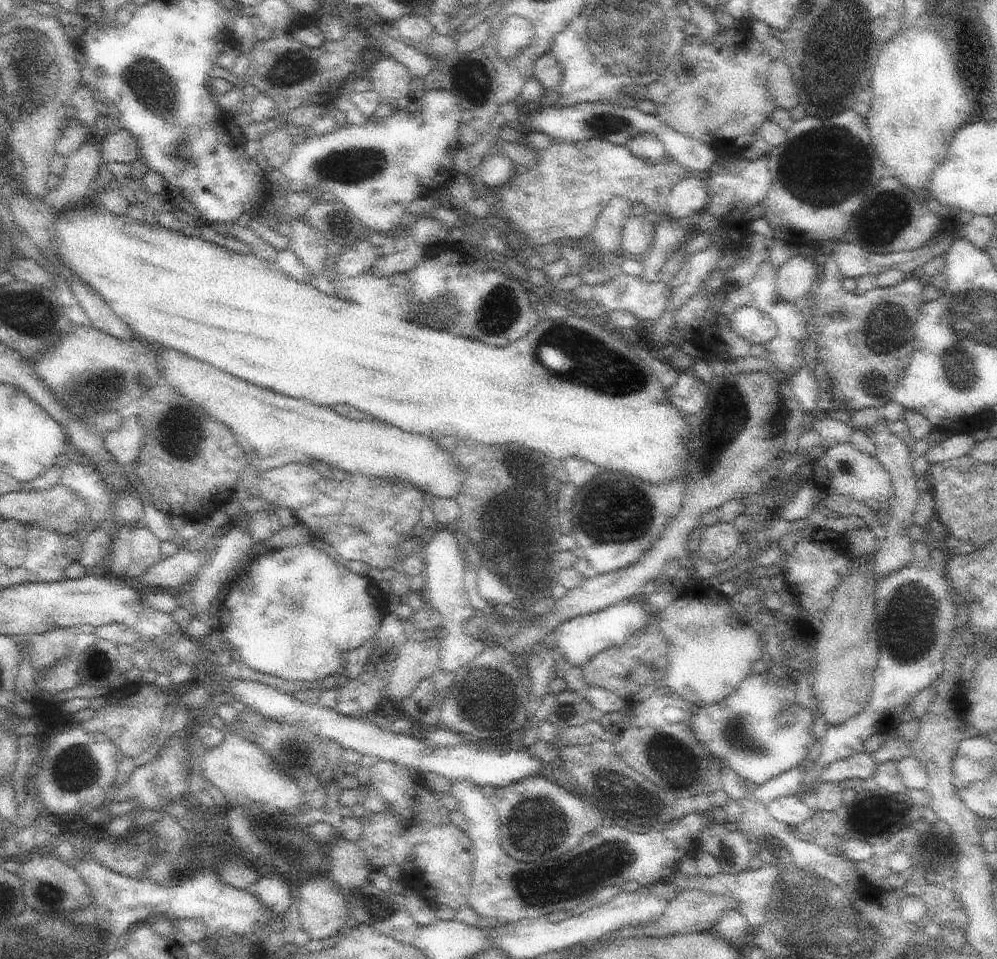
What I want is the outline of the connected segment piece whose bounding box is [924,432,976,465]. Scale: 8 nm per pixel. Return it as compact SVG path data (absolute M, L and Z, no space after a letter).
M968 432L948 434L946 440L934 443L928 448L924 456L932 465L946 462L968 455L975 447L975 444L975 438Z

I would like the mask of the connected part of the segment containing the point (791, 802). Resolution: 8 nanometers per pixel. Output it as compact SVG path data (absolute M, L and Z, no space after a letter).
M780 795L774 797L767 804L768 812L780 822L792 827L806 822L809 818L815 817L819 812L818 808L813 809L812 804L803 801L796 795Z

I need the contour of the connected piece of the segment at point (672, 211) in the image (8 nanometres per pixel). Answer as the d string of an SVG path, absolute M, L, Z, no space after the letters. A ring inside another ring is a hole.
M690 175L672 189L668 201L668 215L678 221L685 221L707 208L709 196L706 177Z

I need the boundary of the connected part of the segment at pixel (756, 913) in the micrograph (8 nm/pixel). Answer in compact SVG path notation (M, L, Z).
M772 859L770 864L762 864L761 868L756 871L746 870L733 875L722 873L715 877L707 877L699 872L696 876L686 876L686 880L688 880L688 888L733 896L739 904L739 911L746 917L751 926L752 933L755 933L766 922L765 914L778 880L779 870L780 866L776 866Z

